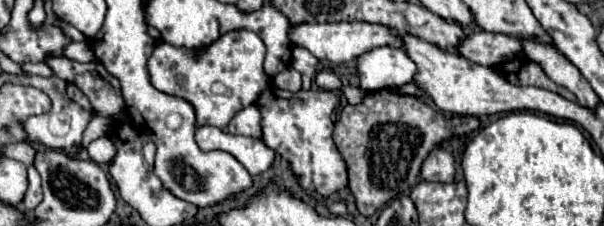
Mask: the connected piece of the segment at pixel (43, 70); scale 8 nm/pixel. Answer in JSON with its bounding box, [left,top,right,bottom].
[22,63,54,77]

